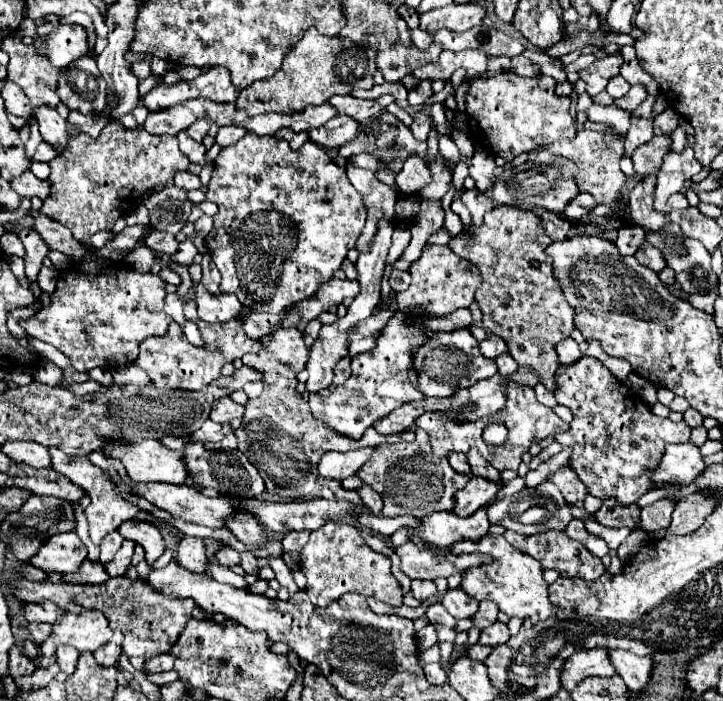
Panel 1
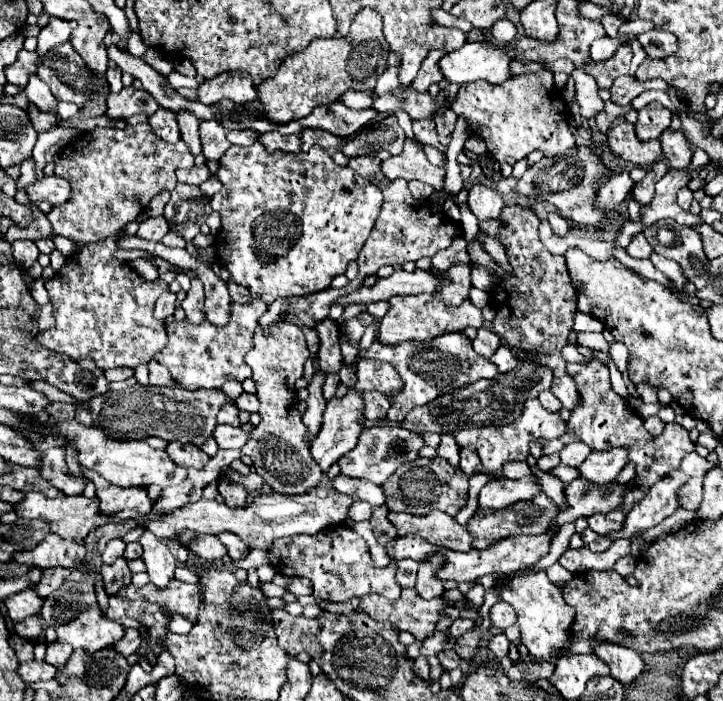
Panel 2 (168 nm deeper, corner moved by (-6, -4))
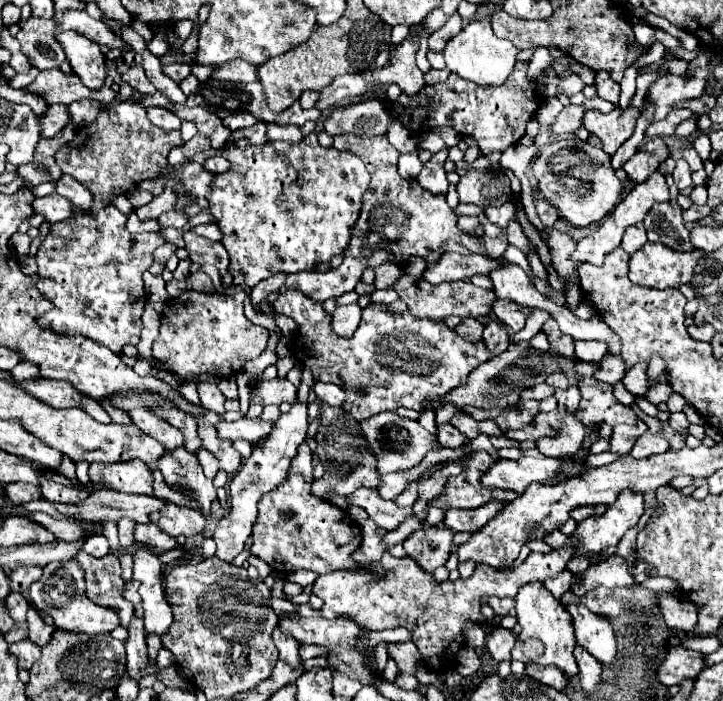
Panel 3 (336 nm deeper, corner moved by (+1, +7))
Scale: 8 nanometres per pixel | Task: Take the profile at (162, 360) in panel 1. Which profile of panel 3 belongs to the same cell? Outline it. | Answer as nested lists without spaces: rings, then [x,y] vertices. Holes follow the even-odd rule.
[[[240,291],[236,296],[221,296],[221,298],[211,298],[211,296],[181,296],[175,300],[169,300],[163,308],[161,314],[161,330],[157,340],[153,342],[153,358],[165,364],[171,372],[175,372],[181,378],[193,378],[199,372],[211,374],[215,378],[223,376],[235,376],[245,362],[257,358],[265,346],[267,346],[267,330],[261,326],[255,326],[249,318],[243,314],[243,299],[247,293]]]

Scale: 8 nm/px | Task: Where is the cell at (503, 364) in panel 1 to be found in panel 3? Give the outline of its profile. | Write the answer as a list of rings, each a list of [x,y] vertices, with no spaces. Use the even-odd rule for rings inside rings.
[[[487,322],[485,330],[483,330],[483,342],[489,348],[489,352],[493,352],[497,356],[507,350],[511,340],[509,340],[505,326],[501,326],[499,322]]]

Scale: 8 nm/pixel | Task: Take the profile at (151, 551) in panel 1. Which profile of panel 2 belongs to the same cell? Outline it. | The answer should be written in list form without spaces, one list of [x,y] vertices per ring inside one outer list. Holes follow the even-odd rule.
[[[148,529],[142,533],[138,543],[144,547],[142,559],[144,559],[146,567],[148,567],[146,573],[150,575],[150,581],[156,587],[166,587],[168,581],[174,577],[176,557],[166,547],[166,543],[162,539],[158,539],[156,535],[152,535]]]

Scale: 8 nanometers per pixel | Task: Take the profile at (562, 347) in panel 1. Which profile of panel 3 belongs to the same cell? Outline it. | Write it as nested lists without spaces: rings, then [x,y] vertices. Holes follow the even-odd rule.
[[[605,340],[575,342],[575,354],[579,360],[585,360],[585,362],[597,362],[607,350],[609,350],[609,346]]]

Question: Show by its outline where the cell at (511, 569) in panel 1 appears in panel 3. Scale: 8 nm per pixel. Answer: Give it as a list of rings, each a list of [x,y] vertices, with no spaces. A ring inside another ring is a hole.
[[[525,584],[517,598],[515,598],[515,610],[517,610],[517,618],[521,624],[521,634],[517,636],[517,644],[511,652],[513,660],[521,660],[521,662],[535,662],[535,664],[543,664],[543,666],[557,666],[561,668],[561,672],[565,674],[567,680],[571,680],[577,674],[577,662],[573,656],[573,648],[575,648],[575,636],[573,636],[573,624],[571,624],[571,616],[565,610],[565,606],[555,600],[551,596],[551,592],[539,584]]]

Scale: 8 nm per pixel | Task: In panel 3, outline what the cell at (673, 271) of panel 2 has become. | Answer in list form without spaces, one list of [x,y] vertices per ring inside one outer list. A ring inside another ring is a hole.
[[[647,242],[639,252],[631,256],[629,280],[647,288],[679,288],[689,284],[693,278],[693,268],[705,252],[677,252],[665,244]]]

